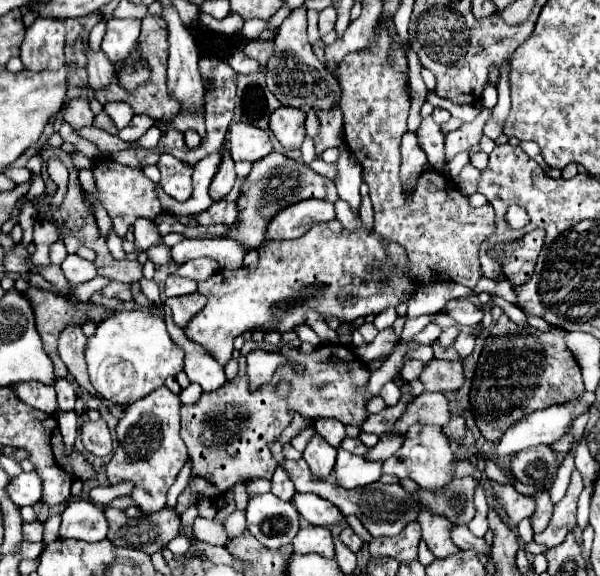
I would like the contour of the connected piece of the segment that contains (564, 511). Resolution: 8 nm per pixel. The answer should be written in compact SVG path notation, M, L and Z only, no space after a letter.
M578 470L572 472L572 480L568 486L566 496L554 506L552 520L548 528L540 534L534 536L534 542L538 544L548 544L548 546L558 546L564 542L566 534L570 534L576 528L576 502L582 492L582 476Z

